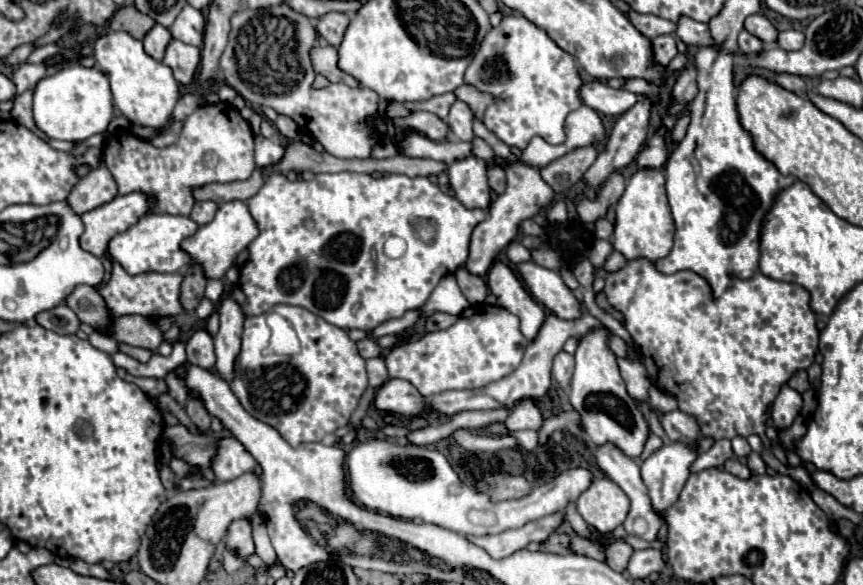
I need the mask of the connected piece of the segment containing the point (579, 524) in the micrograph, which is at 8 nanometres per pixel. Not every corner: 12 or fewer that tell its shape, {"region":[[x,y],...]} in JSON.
{"region":[[574,502],[564,508],[566,520],[582,538],[592,532],[584,518],[578,514]]}

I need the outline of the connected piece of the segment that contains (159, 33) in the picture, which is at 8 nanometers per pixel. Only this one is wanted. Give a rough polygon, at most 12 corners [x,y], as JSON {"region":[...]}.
{"region":[[156,24],[144,38],[144,50],[162,60],[172,32]]}

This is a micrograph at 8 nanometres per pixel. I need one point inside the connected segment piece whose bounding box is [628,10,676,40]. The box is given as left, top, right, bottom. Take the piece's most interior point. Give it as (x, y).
(651, 26)

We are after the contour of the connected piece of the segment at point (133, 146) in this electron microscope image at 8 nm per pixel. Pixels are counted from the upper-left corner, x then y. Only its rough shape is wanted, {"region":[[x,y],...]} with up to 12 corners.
{"region":[[200,106],[176,144],[106,136],[118,194],[188,216],[194,190],[250,178],[254,134],[238,110]]}

